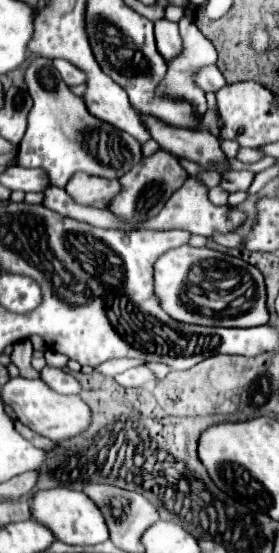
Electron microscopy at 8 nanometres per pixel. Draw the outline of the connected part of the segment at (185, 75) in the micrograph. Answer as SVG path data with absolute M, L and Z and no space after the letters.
M184 16L180 22L180 38L182 38L182 53L173 60L168 60L168 72L166 78L160 82L160 88L156 92L160 92L160 96L170 96L176 100L188 100L192 104L192 108L196 108L196 116L204 116L206 112L206 98L204 92L194 84L193 76L198 69L207 66L215 65L217 62L218 54L216 48L212 46L212 42L196 28L194 20L190 16Z

